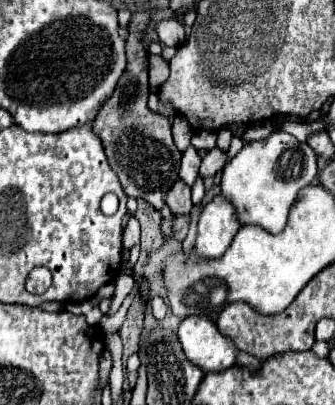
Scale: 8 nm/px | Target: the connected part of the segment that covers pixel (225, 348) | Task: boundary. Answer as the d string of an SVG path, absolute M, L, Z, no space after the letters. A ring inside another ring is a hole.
M190 315L180 323L178 337L186 357L204 373L230 369L236 361L236 345L204 315Z

